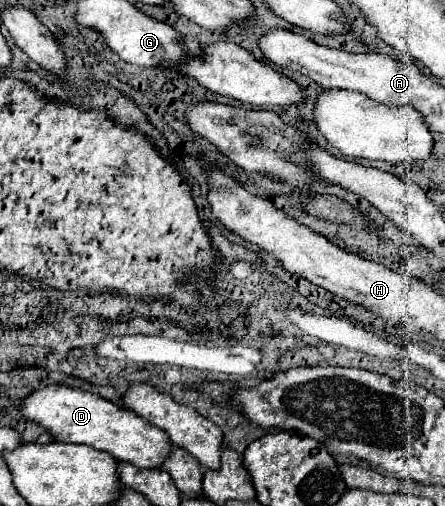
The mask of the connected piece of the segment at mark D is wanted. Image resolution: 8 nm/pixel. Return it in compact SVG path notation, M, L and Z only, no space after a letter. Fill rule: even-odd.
M47 385L31 391L23 403L21 413L27 421L41 425L55 441L67 443L85 443L99 451L107 451L115 455L119 461L127 461L139 469L161 467L165 457L169 455L169 437L161 429L149 425L133 411L127 411L95 393L65 387L65 385Z

